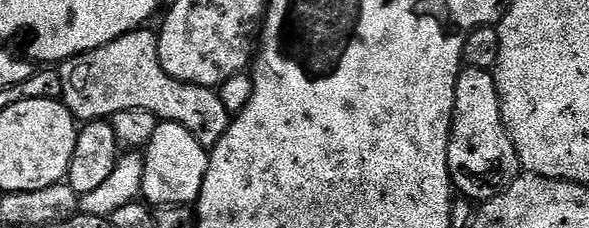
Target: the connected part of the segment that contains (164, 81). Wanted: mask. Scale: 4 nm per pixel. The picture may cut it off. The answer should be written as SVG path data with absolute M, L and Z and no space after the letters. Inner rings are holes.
M149 28L132 30L111 44L100 46L98 50L88 50L87 53L79 54L75 58L65 59L63 75L67 83L68 101L74 107L81 106L79 118L82 123L111 120L124 110L147 110L162 122L174 122L185 126L187 132L191 132L191 136L199 140L201 146L211 148L219 144L219 140L223 140L223 132L227 132L231 121L231 115L227 112L227 108L223 108L223 100L214 87L180 82L166 72L159 56L157 34L149 31Z

